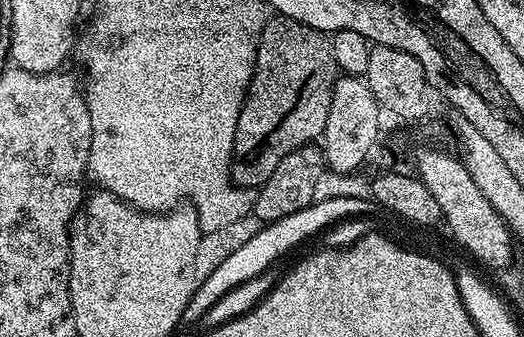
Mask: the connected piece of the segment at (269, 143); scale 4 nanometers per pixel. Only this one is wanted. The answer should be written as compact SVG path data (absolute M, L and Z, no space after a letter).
M273 16L266 21L259 36L249 93L235 128L232 172L237 185L259 188L283 156L316 143L327 128L333 86L339 77L329 40L326 31L307 28L299 20Z

